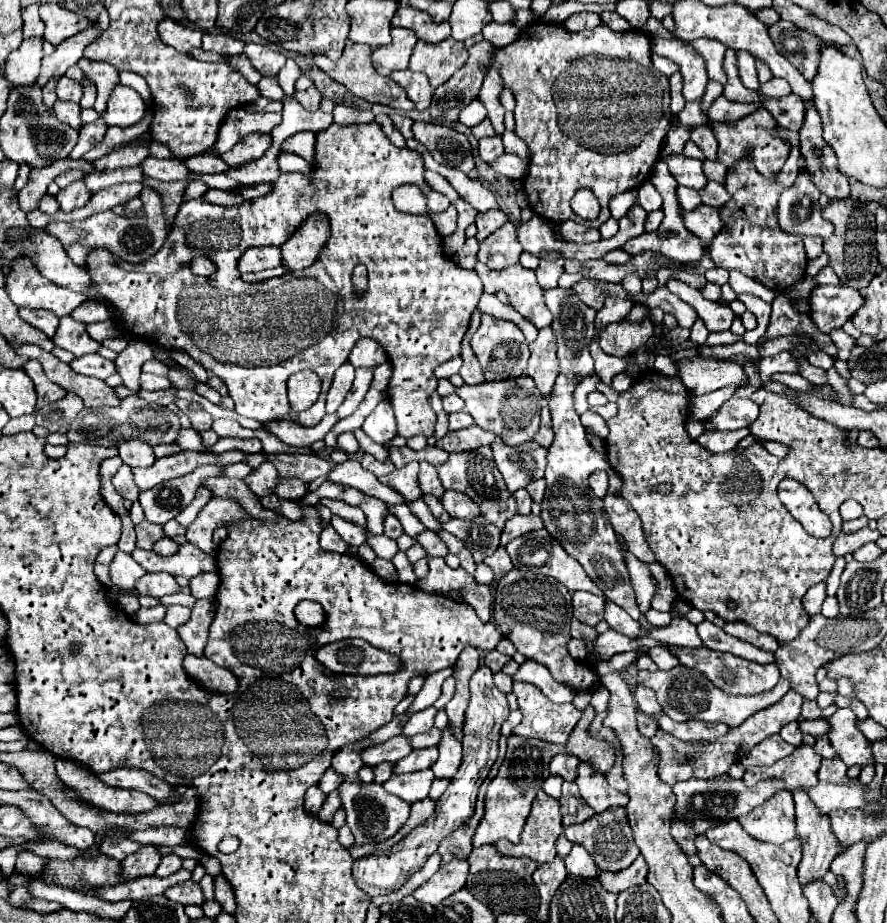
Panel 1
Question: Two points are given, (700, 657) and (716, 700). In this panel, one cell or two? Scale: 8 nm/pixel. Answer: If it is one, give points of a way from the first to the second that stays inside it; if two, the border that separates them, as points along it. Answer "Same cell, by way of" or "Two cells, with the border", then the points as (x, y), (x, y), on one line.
Two cells, with the border (679, 664), (701, 671), (716, 687), (719, 687), (719, 690), (725, 691), (725, 694), (730, 695), (759, 695), (773, 689), (781, 678)

